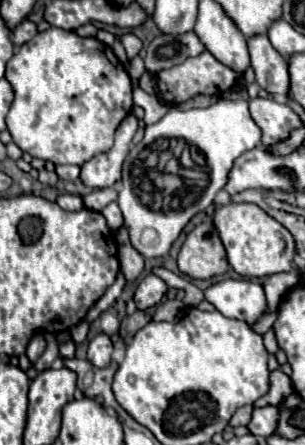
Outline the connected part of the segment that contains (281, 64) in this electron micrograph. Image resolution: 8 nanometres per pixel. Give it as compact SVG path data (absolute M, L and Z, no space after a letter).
M254 35L254 39L246 41L250 51L250 65L256 71L256 83L272 95L288 93L288 61L278 51L274 51L266 35Z

